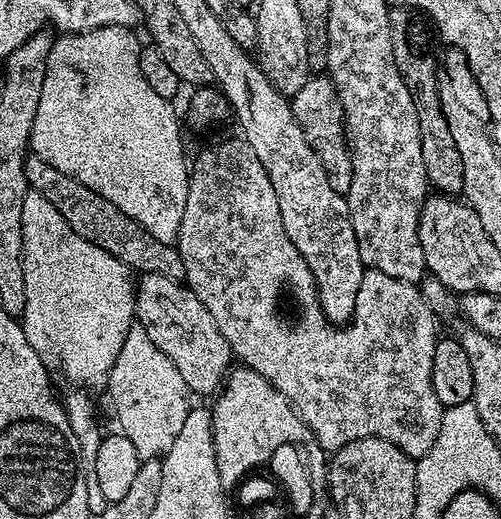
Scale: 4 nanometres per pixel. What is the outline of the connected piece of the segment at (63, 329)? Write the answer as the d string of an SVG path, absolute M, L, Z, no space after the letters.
M28 191L21 207L21 227L23 228L23 274L25 275L25 311L21 324L29 347L41 355L48 370L56 371L77 388L65 400L67 418L73 427L73 435L79 440L79 452L82 460L93 463L97 459L97 447L101 440L99 421L95 418L95 405L83 389L107 389L107 380L111 378L113 363L121 355L125 344L125 335L129 327L136 324L135 297L137 285L132 270L115 258L109 251L94 246L69 227L53 203L35 192Z

